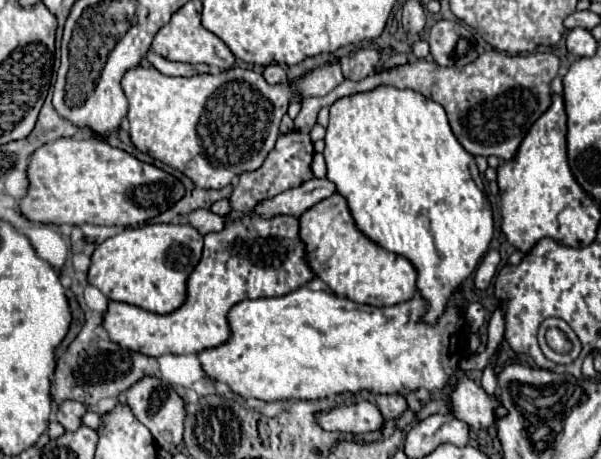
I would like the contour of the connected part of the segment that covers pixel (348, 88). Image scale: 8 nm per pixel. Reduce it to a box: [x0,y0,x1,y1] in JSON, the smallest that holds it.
[295,50,559,160]

